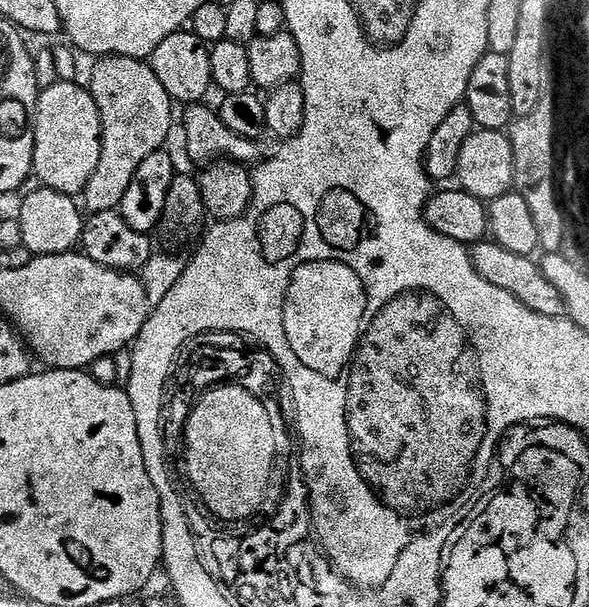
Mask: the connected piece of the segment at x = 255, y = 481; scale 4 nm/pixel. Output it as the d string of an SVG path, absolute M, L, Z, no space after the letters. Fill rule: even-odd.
M221 383L207 390L193 406L183 434L188 480L191 481L197 498L207 499L216 512L221 512L221 516L229 519L248 517L248 513L254 511L254 507L260 503L270 473L276 436L270 427L274 421L272 411L249 388L246 390L238 385L240 384Z

